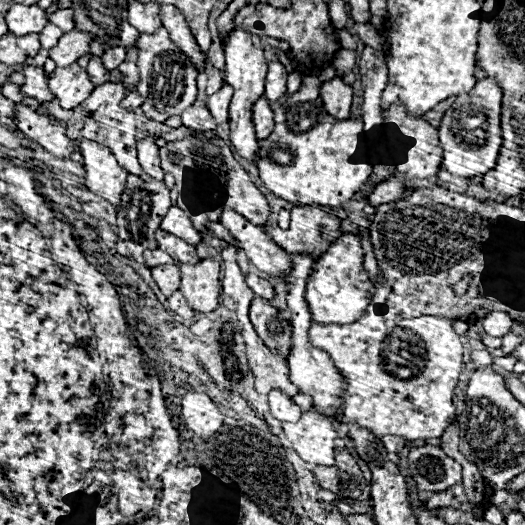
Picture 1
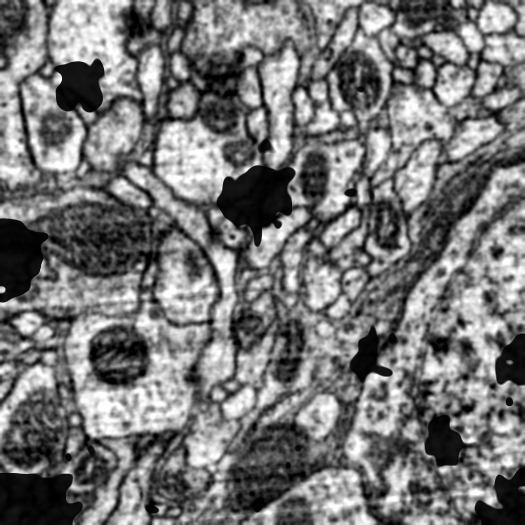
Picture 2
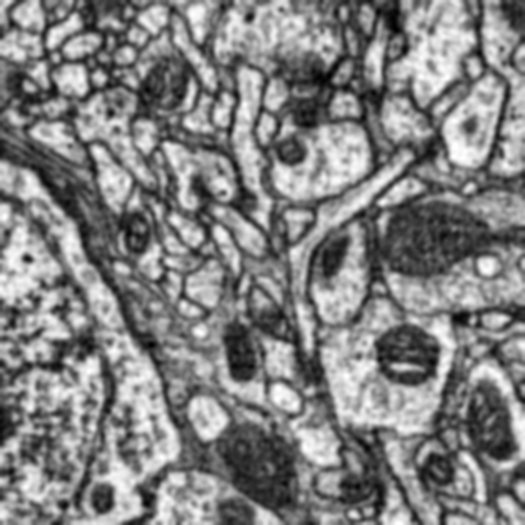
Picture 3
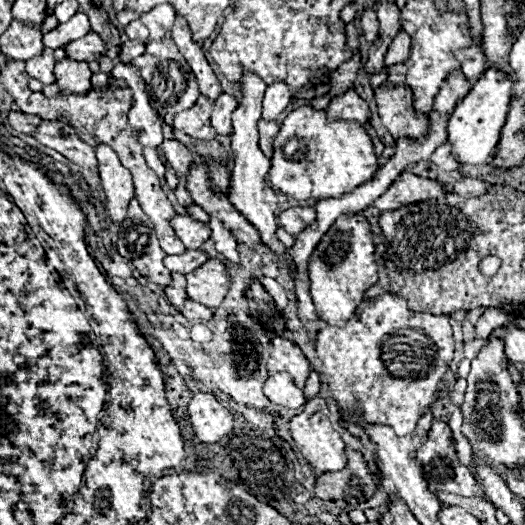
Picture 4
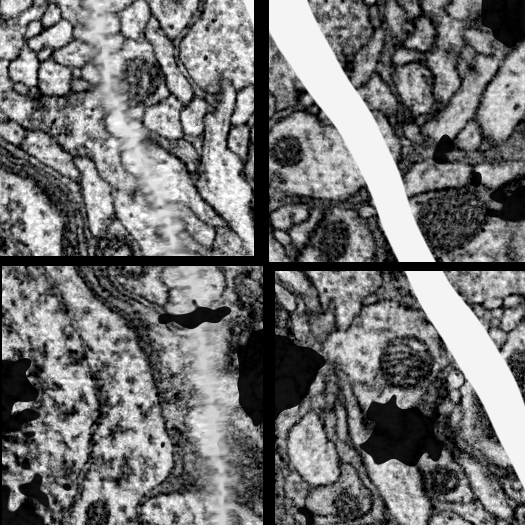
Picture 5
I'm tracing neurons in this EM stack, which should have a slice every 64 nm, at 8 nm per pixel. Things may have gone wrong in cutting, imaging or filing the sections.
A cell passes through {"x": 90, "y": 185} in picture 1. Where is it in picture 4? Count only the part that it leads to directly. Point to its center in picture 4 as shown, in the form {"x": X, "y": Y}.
{"x": 119, "y": 184}

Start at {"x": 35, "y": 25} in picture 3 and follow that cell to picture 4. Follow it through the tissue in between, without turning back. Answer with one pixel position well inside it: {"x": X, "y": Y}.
{"x": 31, "y": 6}

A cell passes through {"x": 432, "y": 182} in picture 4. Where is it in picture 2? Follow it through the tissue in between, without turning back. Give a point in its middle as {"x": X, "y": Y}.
{"x": 126, "y": 192}

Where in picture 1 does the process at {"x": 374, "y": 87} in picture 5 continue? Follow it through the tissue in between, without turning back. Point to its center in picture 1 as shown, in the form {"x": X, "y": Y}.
{"x": 337, "y": 97}

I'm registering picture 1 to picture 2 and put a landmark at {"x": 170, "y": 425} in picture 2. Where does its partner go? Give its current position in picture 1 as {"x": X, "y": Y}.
{"x": 354, "y": 425}

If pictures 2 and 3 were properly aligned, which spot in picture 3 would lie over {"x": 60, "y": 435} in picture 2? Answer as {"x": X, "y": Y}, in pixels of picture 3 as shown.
{"x": 464, "y": 435}

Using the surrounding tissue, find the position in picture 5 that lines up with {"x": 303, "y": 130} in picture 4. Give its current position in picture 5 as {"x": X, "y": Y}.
{"x": 290, "y": 133}

